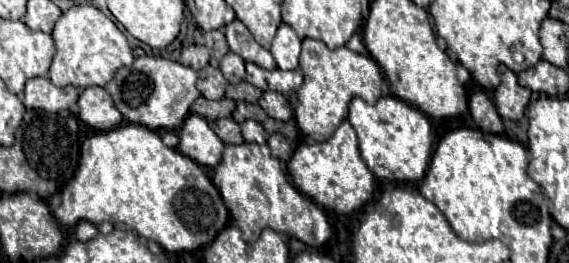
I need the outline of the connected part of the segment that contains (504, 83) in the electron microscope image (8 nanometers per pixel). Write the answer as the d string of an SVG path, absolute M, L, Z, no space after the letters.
M499 65L497 71L501 75L501 85L495 89L495 95L493 95L495 107L503 119L517 121L525 113L531 91L527 87L521 87L517 83L517 75L505 65Z

